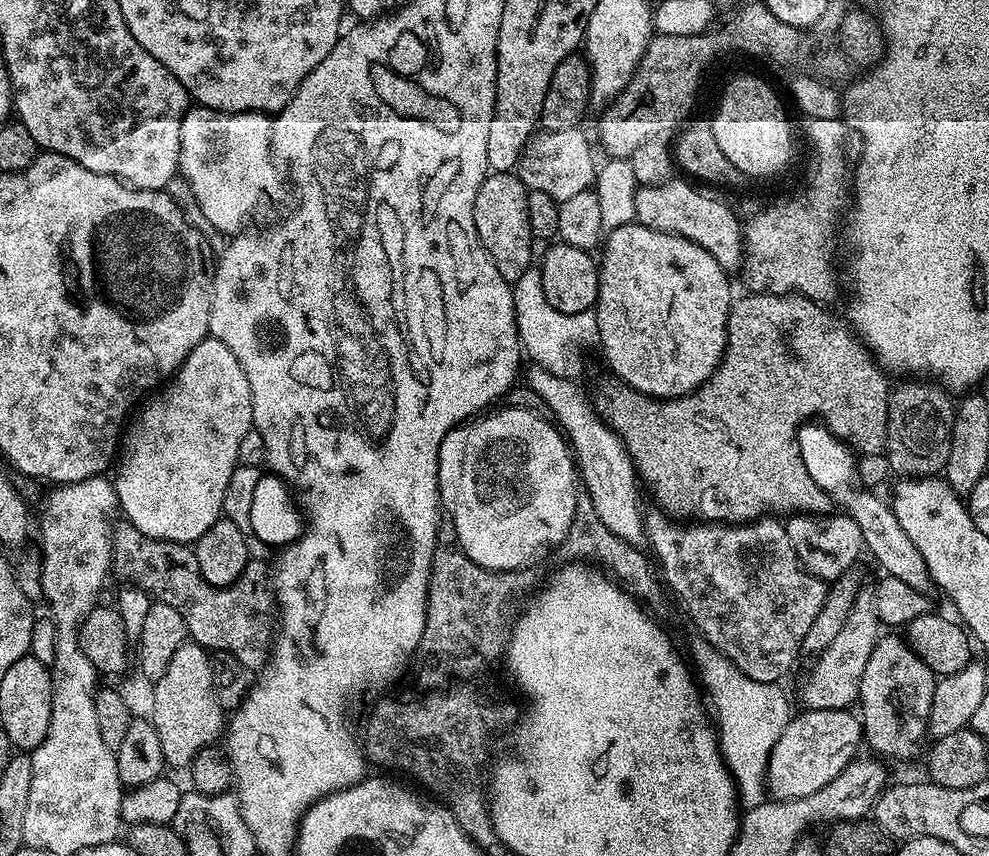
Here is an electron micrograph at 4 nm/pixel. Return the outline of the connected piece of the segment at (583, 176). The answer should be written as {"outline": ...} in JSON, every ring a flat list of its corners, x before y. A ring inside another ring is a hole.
{"outline":[[579,127,549,132,540,130,528,139,520,155,518,175,529,192,550,194,550,198,559,202,593,187,598,163,588,149,587,138,580,131]]}

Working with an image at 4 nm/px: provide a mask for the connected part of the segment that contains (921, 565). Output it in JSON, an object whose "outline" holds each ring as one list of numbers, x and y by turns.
{"outline":[[805,422,798,430,798,450,802,454,802,466,806,474,825,492,833,505,841,504,844,507,841,509,846,510,854,522,858,522,867,555,872,555,884,567,883,571,887,575,902,578,902,582,914,586,914,590,927,593,933,587,932,576,926,570,926,562,922,562,922,554,918,554,918,546,914,546,906,530,898,526,898,518,892,512,891,503,862,486,857,475,857,457,852,448,836,437,827,424]]}

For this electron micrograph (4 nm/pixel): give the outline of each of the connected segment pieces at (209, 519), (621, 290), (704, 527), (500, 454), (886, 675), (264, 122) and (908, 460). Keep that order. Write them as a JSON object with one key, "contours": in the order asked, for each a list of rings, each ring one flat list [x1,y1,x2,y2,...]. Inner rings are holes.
{"contours":[[[205,338,190,350,184,363,176,369,171,383,161,387,152,398,144,409,139,409,140,417,132,429,127,429,126,439,119,449,114,475,116,502,119,511,124,511,123,519,142,530,142,534,192,546,216,520,221,519,230,474,234,474,240,463,238,446,242,446,242,438,253,431,250,382,246,382,246,374,230,346,220,340]],[[633,222,623,224,613,229,602,244,604,257,599,257,598,271,600,274,600,285,594,311,598,322,599,351,604,351,604,360,608,363,608,368,613,372,615,379,622,384,629,384,634,390,638,390,647,396,655,396,657,400,673,400,679,396,690,394,694,389,700,388,711,378,714,370,724,357,724,347,728,341,728,315,732,309,734,293,729,273,724,271,722,266,718,266,718,258,714,254,706,254,700,244,690,242,686,236,675,236,672,232,659,232,653,228,648,228,645,224]],[[652,510,652,513,649,511,647,515,645,515,644,534,650,548,652,544,653,550,656,551,654,560,658,565,659,571,662,573,663,583,667,585,671,591,672,588,676,591,676,596,684,603,684,608,688,611,689,618,696,623,696,628,700,631,697,633,699,633,703,639,707,640,708,643,713,644,726,658,730,658,730,662,734,662,734,666,738,666,738,670,742,670,742,674,754,678,754,682,775,684,783,681,783,676,791,670,792,663,795,662,796,656,799,657,801,655,800,647,806,638,806,630,810,630,810,626,814,626,814,618,818,618,818,614,824,605,824,599,828,597,828,589,825,581,819,580,814,574,810,574,802,566,802,562,790,542,790,534,786,534,783,523,776,518,761,518,747,524,677,522,663,510]],[[506,408,496,414,487,416,481,417,480,419,482,420,477,419,471,421,469,424,459,425,445,434,439,447,440,501,449,519,452,519,454,522,456,541,464,542,466,550,476,560,497,568,501,566,518,566,518,564,524,564,524,562,530,562,530,560,538,558,546,550,544,544,547,542,559,545,559,543,566,540,573,518,576,516,578,470,575,466,575,459,573,458,567,439,551,421,549,423,546,422,542,417,526,408]],[[881,635,880,640,874,646,874,654,870,654,870,662,866,662,866,670,862,670,862,682,860,683,859,703,864,703,862,711,862,723,864,726,864,740,873,748,875,755,880,758,892,760,912,760,920,752,920,743,928,736,928,715,934,702,934,690,936,689,936,673,914,654,914,650,908,645,903,635]],[[192,106,182,118,178,172,188,183,191,199,196,199,210,227,227,234,239,233,263,202,264,195,275,190,280,180,276,167,278,164,272,154,272,120,265,113,215,112,213,108]],[[908,378,905,384,891,389,888,398,888,425,886,426,886,442,884,453,888,457,888,467,900,478,918,476,936,476,943,473,946,462,950,458,950,438,952,423,956,417,953,397,947,388,928,378]]]}

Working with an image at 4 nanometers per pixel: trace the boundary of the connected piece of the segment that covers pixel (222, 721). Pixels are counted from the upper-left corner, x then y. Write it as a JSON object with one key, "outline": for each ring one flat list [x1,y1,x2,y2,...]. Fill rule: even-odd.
{"outline":[[195,642,178,646,166,674,151,685,152,713,150,719,158,738,162,741,164,763,169,769,187,769,204,748,213,747,226,728,226,709,214,694,212,656,209,649]]}

